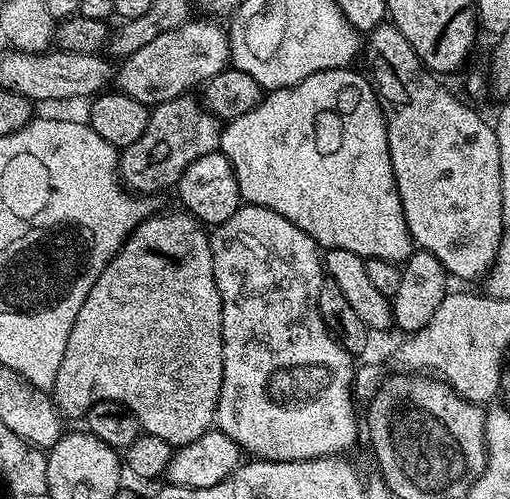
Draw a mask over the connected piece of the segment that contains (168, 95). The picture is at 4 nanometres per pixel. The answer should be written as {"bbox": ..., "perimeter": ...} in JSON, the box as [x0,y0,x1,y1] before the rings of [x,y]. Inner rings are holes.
{"bbox":[116,19,231,107],"perimeter":[[[191,19],[172,31],[164,31],[164,35],[156,35],[148,47],[140,47],[140,51],[125,58],[116,69],[116,85],[120,92],[153,107],[187,96],[227,69],[231,64],[229,32],[214,22],[217,20],[202,20],[206,21]]]}

